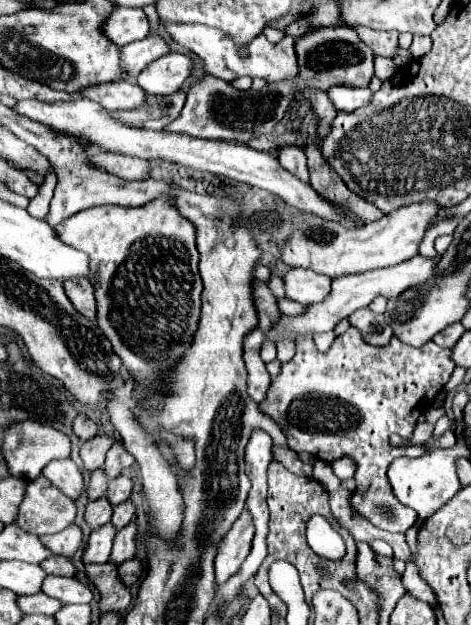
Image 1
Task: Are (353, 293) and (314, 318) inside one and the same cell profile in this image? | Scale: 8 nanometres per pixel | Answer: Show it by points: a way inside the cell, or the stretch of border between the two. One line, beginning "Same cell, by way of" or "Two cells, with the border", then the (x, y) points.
Same cell, by way of (331, 305)

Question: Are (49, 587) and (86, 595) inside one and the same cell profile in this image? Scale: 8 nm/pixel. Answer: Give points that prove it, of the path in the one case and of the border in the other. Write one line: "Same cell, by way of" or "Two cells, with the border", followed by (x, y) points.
Same cell, by way of (70, 583)

